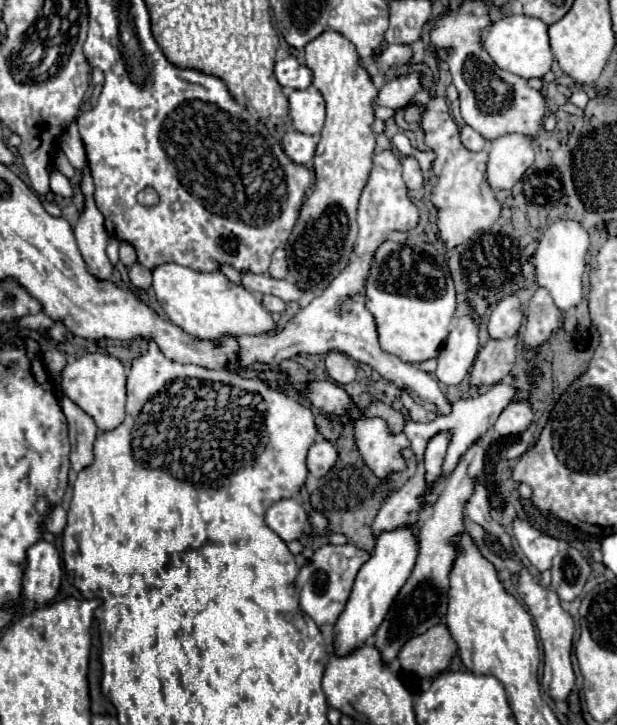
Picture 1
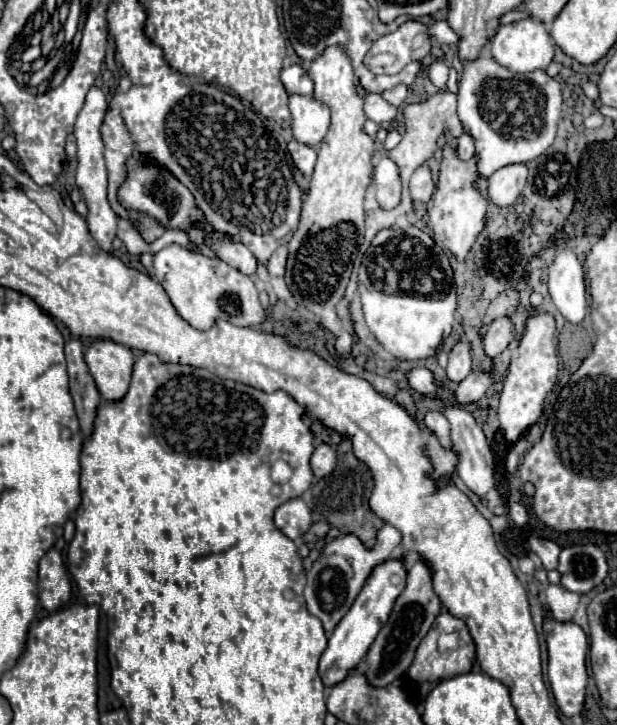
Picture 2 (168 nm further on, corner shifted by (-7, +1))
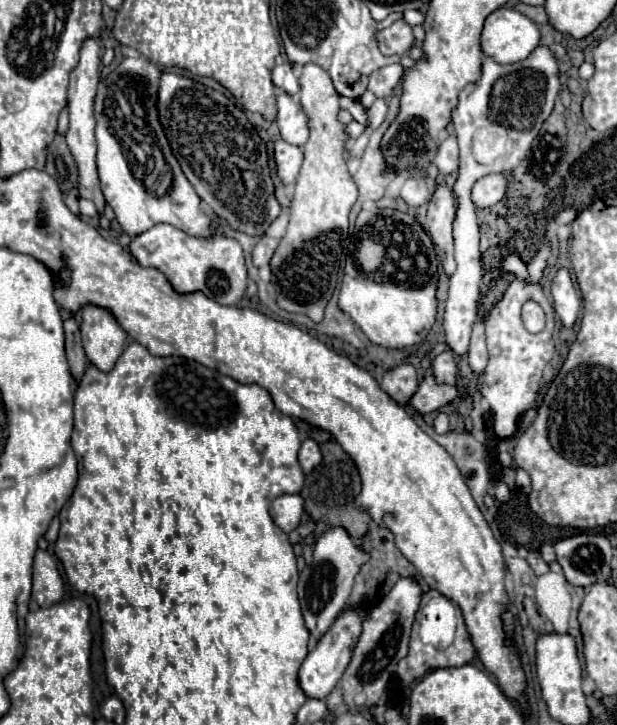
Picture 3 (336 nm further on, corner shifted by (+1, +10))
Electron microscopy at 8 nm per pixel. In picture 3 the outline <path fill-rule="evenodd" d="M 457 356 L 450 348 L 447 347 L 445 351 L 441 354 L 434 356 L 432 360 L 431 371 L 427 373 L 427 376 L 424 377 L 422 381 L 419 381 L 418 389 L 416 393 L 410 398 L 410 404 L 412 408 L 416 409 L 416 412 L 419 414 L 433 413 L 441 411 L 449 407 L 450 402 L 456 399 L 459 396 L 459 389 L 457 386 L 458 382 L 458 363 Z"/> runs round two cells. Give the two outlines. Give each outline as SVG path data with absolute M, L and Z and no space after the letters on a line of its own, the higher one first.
M447 347L441 354L434 356L430 373L435 380L444 384L456 384L458 382L457 356Z
M427 373L422 381L419 381L416 393L410 398L412 408L419 414L433 413L449 407L450 402L459 396L457 384L444 384L435 380L434 374Z

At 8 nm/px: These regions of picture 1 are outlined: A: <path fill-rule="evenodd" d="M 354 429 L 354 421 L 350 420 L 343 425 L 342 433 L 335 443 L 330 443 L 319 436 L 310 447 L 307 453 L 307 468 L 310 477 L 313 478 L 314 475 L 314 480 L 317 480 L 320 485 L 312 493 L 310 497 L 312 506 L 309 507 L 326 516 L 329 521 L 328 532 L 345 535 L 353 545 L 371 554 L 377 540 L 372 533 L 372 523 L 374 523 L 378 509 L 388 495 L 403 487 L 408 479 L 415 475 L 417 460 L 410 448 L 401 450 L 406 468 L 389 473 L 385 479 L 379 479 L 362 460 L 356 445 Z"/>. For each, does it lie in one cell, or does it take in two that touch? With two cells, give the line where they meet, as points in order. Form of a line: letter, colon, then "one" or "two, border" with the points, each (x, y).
A: two, border (335, 443), (334, 446), (337, 450), (335, 462), (325, 474), (316, 479)

